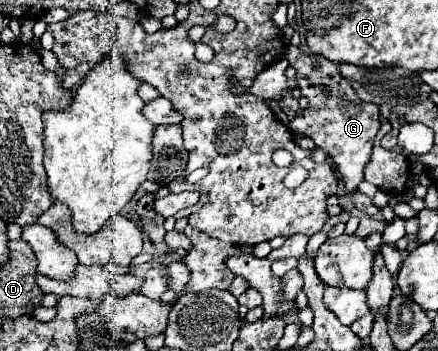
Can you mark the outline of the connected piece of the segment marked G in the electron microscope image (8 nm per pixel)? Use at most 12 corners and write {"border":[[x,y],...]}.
{"border":[[286,47],[308,99],[290,131],[358,191],[380,107],[338,85],[332,61]]}

